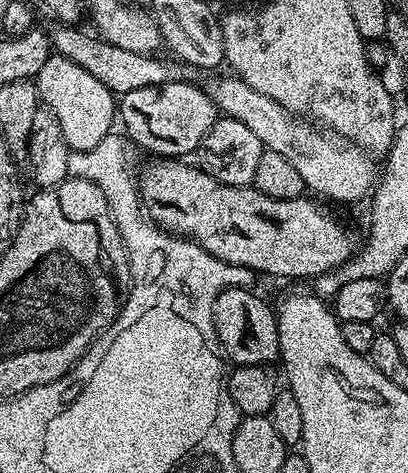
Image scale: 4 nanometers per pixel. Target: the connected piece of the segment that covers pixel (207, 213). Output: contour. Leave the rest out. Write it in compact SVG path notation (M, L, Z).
M160 156L152 160L152 163L150 163L144 171L139 171L138 189L140 192L140 200L144 204L144 209L148 217L151 218L160 229L167 230L168 233L175 234L181 238L192 239L193 242L197 242L202 248L206 248L206 252L210 252L210 256L214 256L218 260L222 260L231 266L246 268L249 272L256 273L257 270L260 274L277 274L280 278L308 278L308 280L314 280L318 275L330 272L334 268L341 266L346 260L350 260L354 251L357 249L358 241L356 242L355 236L352 235L326 207L319 206L319 204L324 205L319 201L313 200L308 196L291 198L290 200L274 200L274 196L266 196L262 192L258 192L253 185L227 186L218 180L214 180L214 176L210 176L206 171L201 170L199 165L191 164L192 166L187 166L184 162L187 161Z

